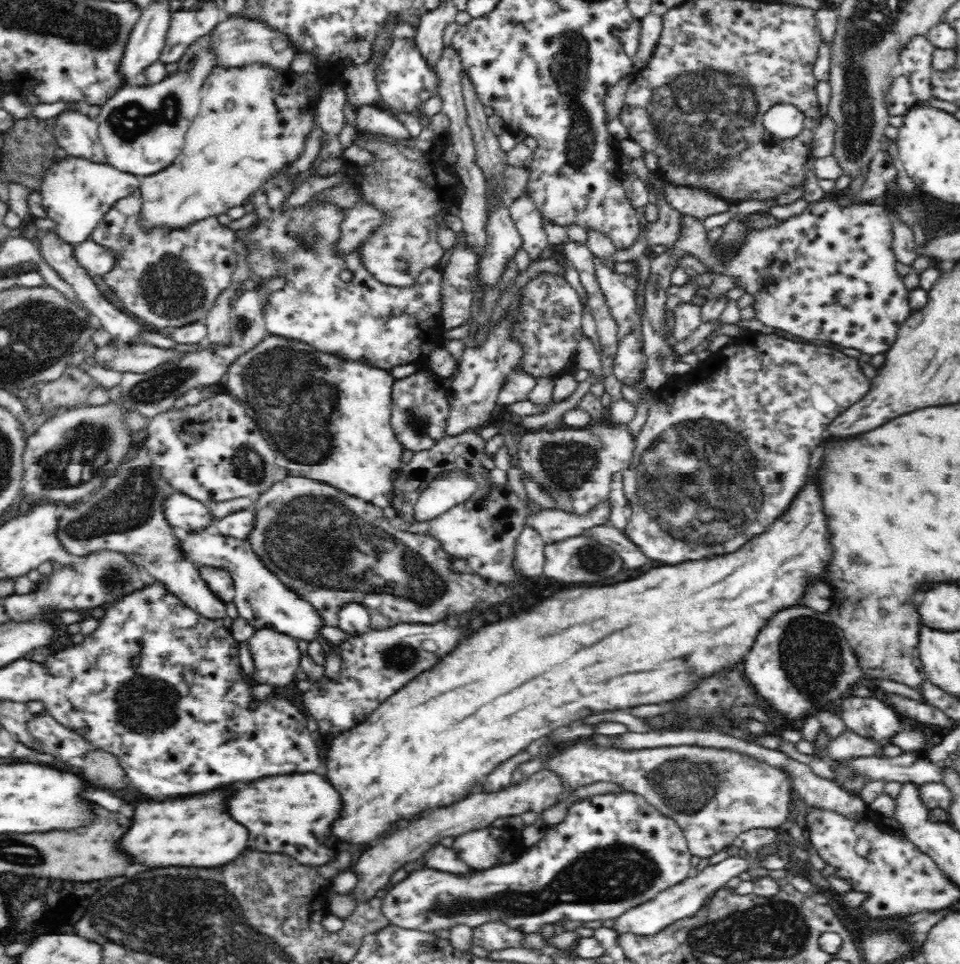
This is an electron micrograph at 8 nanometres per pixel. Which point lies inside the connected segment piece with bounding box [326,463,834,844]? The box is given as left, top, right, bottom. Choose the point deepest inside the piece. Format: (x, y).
(583, 651)

